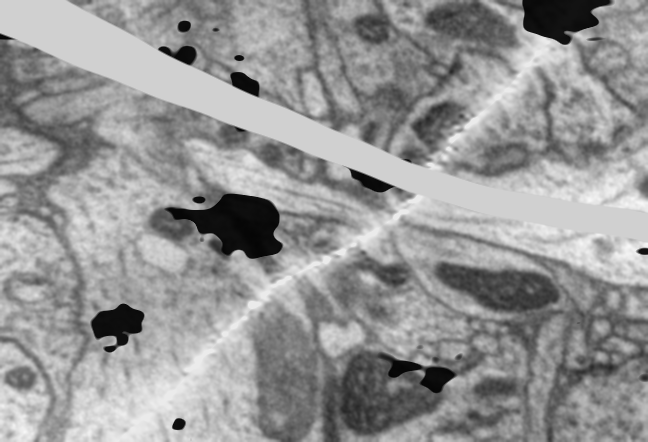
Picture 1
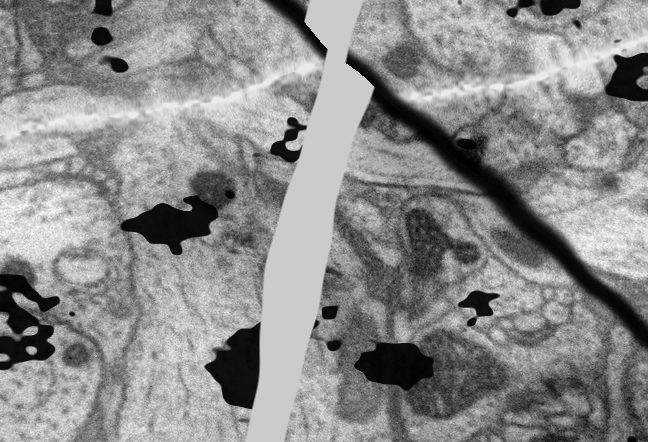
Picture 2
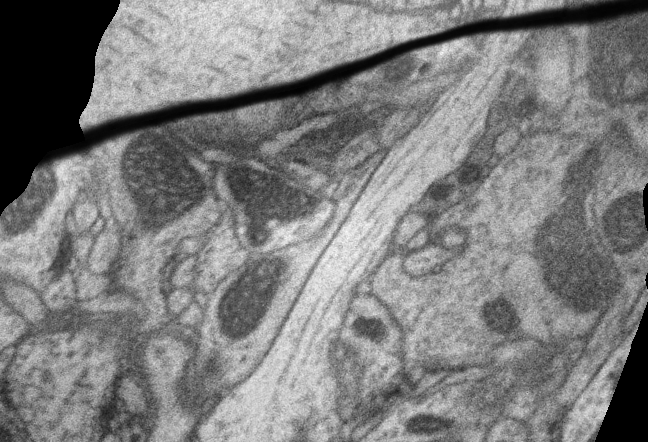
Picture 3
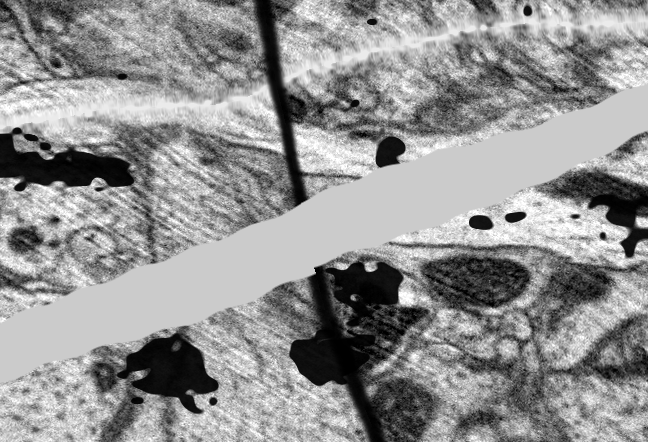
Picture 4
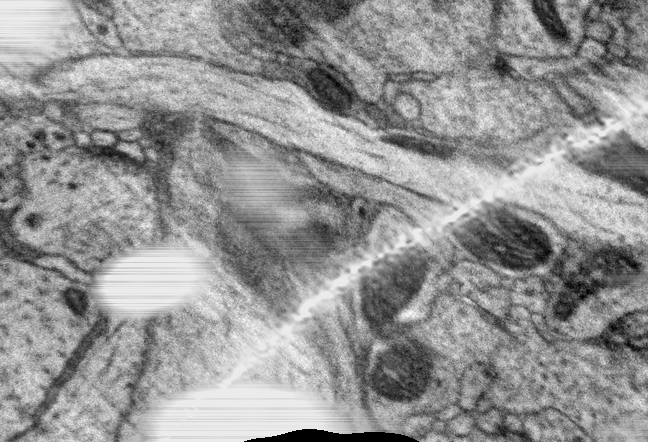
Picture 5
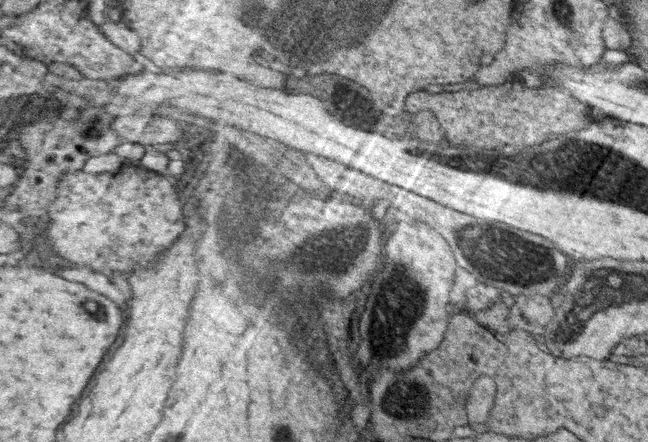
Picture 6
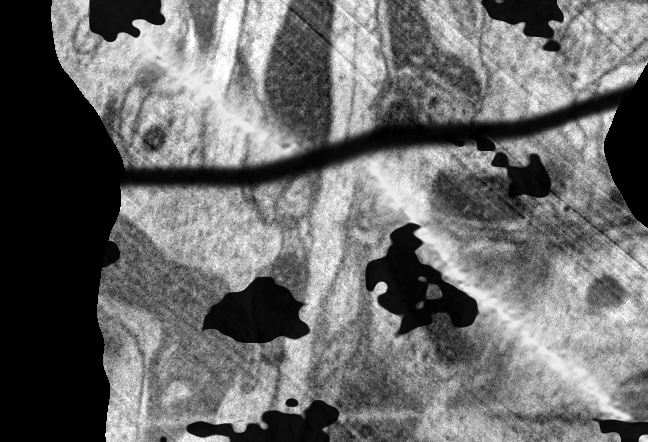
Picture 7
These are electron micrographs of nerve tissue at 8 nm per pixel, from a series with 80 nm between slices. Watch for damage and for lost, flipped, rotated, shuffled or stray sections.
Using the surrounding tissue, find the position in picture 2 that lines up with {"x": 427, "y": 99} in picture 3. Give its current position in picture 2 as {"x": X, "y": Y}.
{"x": 230, "y": 150}

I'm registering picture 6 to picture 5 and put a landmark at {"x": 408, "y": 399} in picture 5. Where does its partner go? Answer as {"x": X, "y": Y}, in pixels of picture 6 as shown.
{"x": 420, "y": 422}

